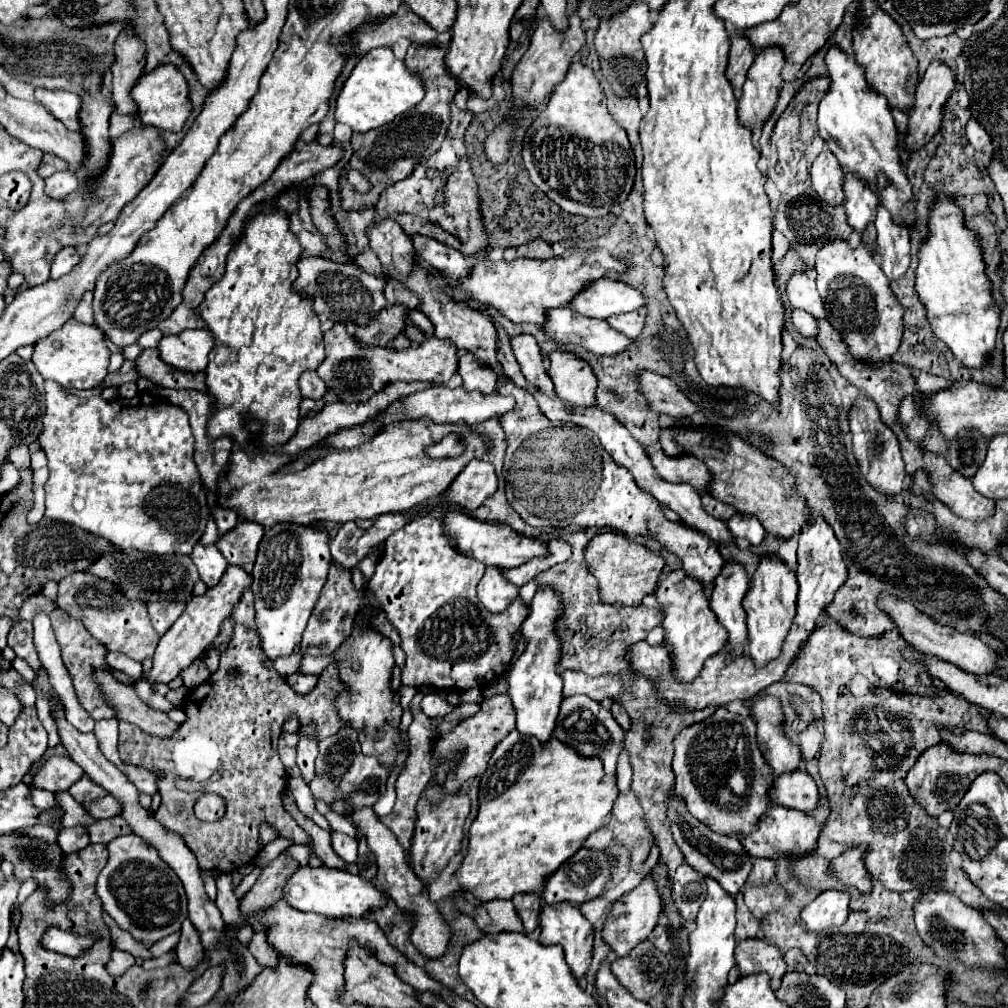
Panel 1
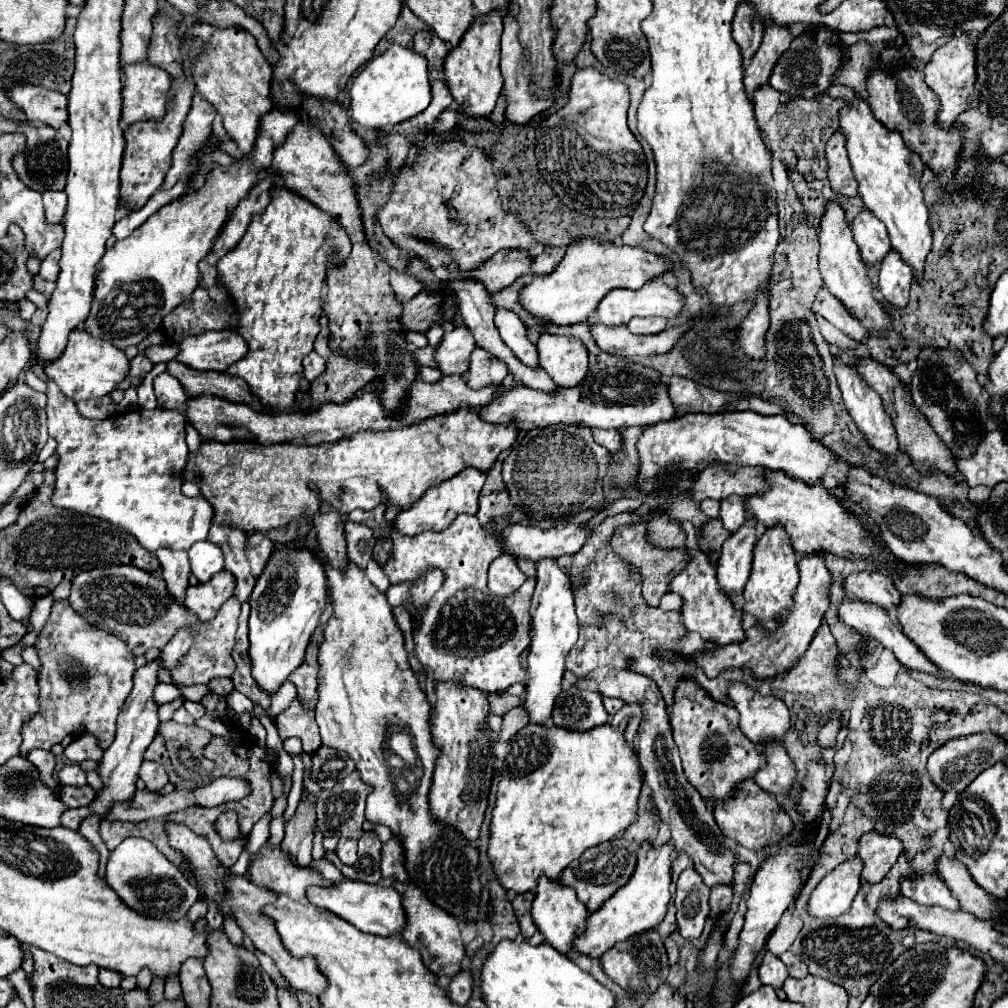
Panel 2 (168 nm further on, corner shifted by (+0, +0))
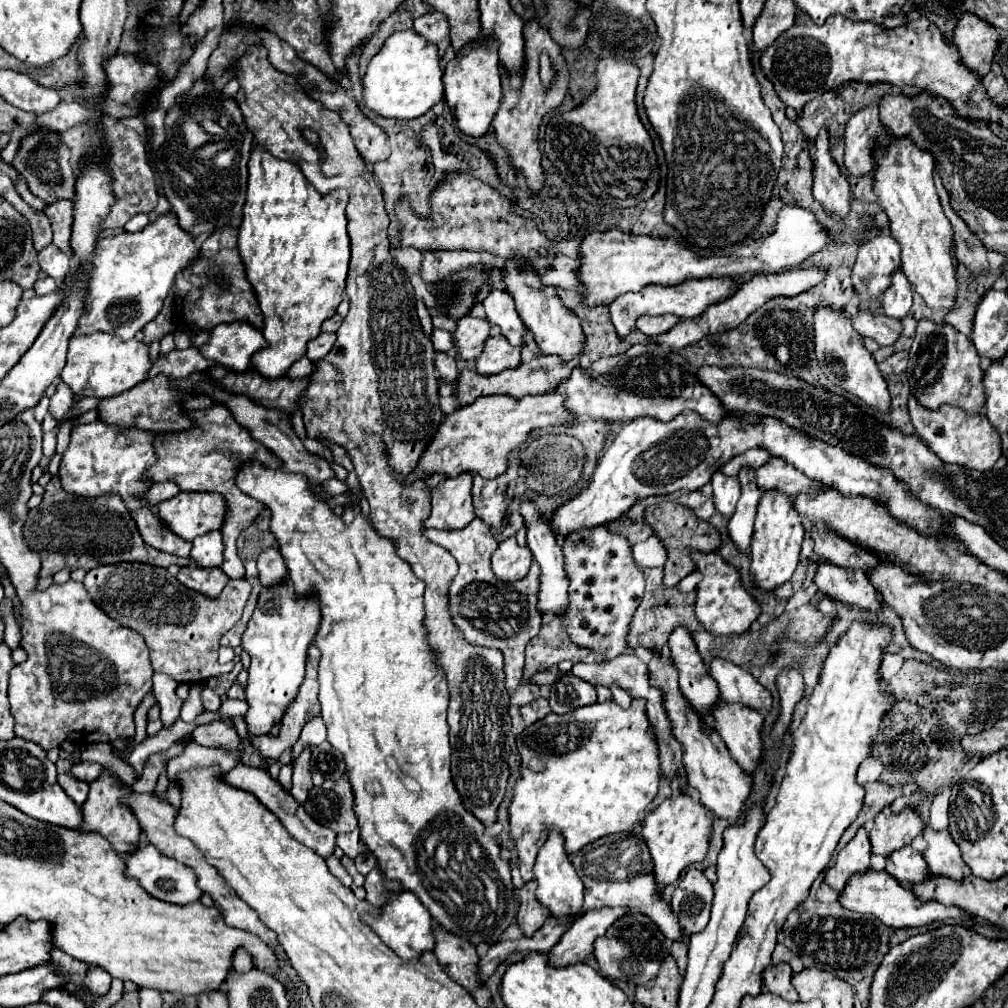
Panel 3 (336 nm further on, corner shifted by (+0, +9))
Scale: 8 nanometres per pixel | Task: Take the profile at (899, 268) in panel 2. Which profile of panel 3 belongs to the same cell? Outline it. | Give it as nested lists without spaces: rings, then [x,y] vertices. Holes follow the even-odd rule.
[[[898,269],[892,275],[892,287],[882,297],[882,311],[892,319],[902,319],[912,307],[912,285]]]

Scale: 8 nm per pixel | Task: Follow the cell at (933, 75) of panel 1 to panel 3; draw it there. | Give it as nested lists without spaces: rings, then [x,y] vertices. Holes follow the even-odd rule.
[[[964,13],[954,29],[952,43],[958,47],[964,65],[974,69],[978,75],[986,75],[992,67],[1000,35],[984,19]]]

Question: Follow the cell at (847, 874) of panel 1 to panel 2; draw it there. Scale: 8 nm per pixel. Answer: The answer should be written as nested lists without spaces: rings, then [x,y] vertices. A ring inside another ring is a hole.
[[[868,832],[860,838],[858,844],[858,858],[862,860],[862,882],[876,884],[880,882],[892,864],[902,854],[902,844],[894,836],[882,836],[878,832]]]

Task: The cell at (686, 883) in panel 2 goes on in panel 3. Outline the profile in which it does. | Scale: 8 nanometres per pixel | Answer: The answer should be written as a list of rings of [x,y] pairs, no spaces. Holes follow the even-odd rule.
[[[688,869],[678,881],[672,895],[672,909],[688,935],[700,933],[708,925],[712,895],[712,883],[698,869]]]

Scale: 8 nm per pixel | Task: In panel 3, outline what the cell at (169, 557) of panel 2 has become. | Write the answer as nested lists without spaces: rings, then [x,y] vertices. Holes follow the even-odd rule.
[[[138,507],[136,511],[132,511],[132,517],[134,517],[136,527],[138,527],[140,535],[144,537],[144,541],[152,543],[154,549],[160,549],[160,551],[172,553],[172,555],[180,555],[180,557],[190,555],[192,543],[184,541],[182,537],[176,537],[176,533],[172,533],[168,529],[168,525],[164,525],[164,521],[160,523],[154,509]]]

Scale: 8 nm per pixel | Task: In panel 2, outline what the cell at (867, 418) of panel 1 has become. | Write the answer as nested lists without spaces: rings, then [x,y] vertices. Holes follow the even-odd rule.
[[[834,362],[834,374],[836,374],[836,380],[838,380],[838,386],[842,390],[842,398],[844,398],[844,406],[848,410],[848,414],[852,416],[856,428],[864,434],[866,442],[870,448],[874,448],[876,452],[888,456],[888,458],[896,458],[898,456],[898,440],[896,440],[896,430],[892,426],[892,420],[890,416],[884,412],[882,408],[882,398],[876,390],[872,390],[860,376],[858,372],[852,368],[852,366],[846,366],[842,362]]]

